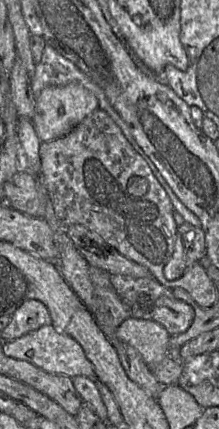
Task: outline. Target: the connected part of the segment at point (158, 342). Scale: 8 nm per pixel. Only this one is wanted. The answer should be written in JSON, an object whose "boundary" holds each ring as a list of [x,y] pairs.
{"boundary":[[[128,318],[116,331],[119,340],[134,347],[148,366],[170,356],[170,333],[159,323],[139,318]]]}

